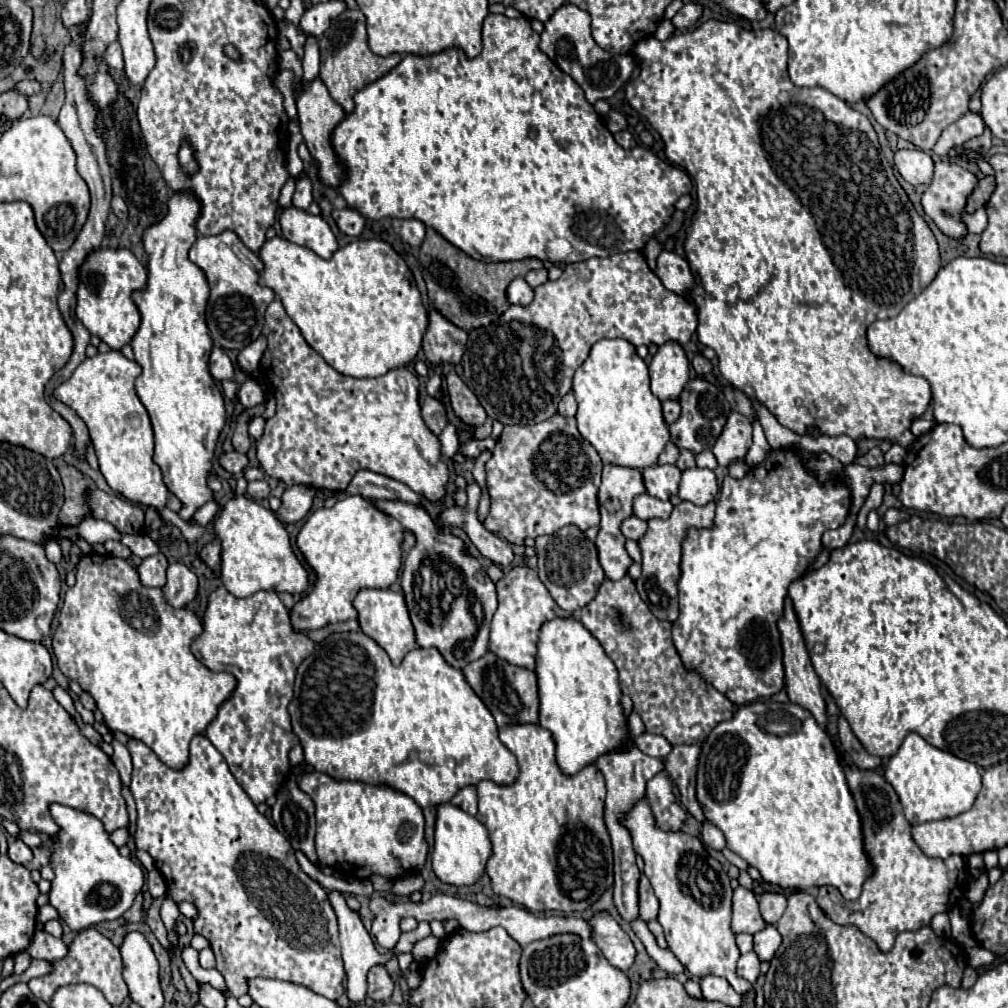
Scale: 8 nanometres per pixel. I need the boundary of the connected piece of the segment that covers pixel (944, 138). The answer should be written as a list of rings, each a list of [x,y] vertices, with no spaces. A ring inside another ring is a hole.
[[[967,112],[963,118],[959,118],[955,124],[951,124],[949,128],[943,130],[941,138],[937,140],[933,152],[939,154],[939,156],[945,156],[951,148],[955,146],[961,146],[965,144],[967,140],[975,138],[975,136],[981,136],[985,130],[985,124],[981,120],[979,114],[971,114]]]

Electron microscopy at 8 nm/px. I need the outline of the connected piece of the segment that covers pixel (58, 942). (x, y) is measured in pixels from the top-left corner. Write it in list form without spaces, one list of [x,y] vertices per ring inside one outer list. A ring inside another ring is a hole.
[[[45,930],[35,932],[31,946],[27,948],[31,958],[43,958],[43,960],[61,960],[67,956],[67,944],[61,938],[55,938],[47,934]]]

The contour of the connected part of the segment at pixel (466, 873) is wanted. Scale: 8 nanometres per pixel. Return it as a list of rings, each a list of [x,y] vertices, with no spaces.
[[[439,804],[437,806],[437,820],[435,820],[435,844],[431,852],[433,872],[441,882],[455,884],[455,886],[469,886],[475,884],[481,874],[485,872],[487,860],[491,856],[491,840],[487,828],[465,810],[453,804]]]

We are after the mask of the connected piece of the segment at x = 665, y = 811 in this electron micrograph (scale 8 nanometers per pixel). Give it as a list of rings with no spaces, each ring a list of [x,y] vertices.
[[[663,770],[647,784],[647,798],[651,802],[655,822],[661,830],[677,832],[687,820],[687,812],[681,808],[681,804],[675,800],[673,794],[673,782],[669,780],[669,774]]]

